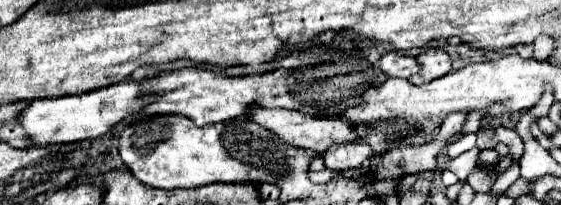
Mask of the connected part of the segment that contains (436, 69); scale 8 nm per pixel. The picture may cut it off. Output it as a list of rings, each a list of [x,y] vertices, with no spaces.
[[[427,48],[417,56],[421,70],[409,80],[411,84],[427,84],[451,72],[451,58],[441,48]]]

